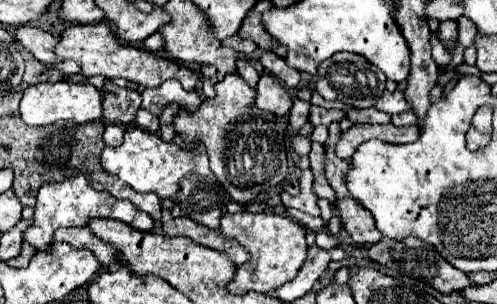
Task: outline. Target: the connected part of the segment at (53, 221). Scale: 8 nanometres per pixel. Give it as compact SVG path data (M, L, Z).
M78 173L78 175L74 175L62 183L50 183L50 185L42 185L38 189L36 207L34 207L34 225L30 225L24 231L24 241L30 243L34 249L44 251L50 247L52 235L56 229L60 229L60 227L84 227L94 217L118 219L118 221L124 221L130 227L142 229L142 231L152 231L152 227L154 227L154 221L148 213L136 209L130 201L120 201L108 193L92 189L90 183L86 181L86 177Z

